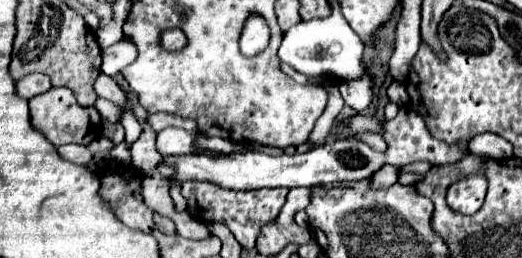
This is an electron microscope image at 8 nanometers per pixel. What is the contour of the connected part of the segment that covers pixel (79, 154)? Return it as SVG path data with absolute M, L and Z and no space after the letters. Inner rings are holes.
M77 144L62 145L57 150L62 158L83 166L87 166L94 156L85 146Z

